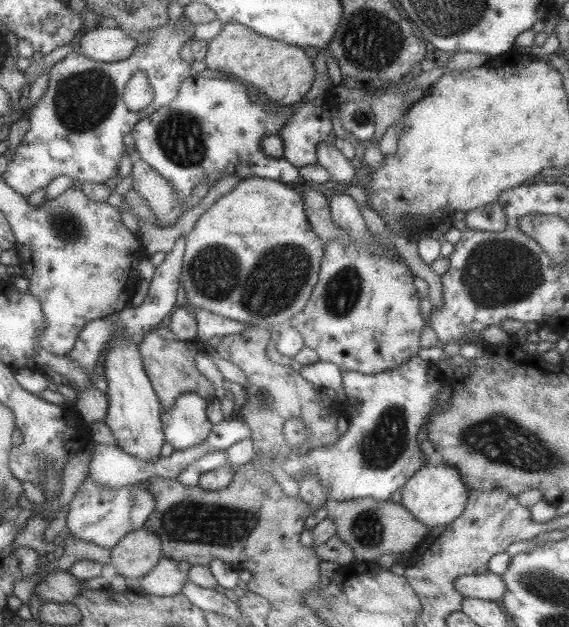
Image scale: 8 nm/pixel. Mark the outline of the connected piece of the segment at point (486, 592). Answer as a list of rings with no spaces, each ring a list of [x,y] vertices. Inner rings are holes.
[[[484,572],[481,574],[466,574],[456,577],[453,581],[454,590],[462,598],[473,598],[483,601],[502,599],[506,586],[501,580],[501,576]]]

